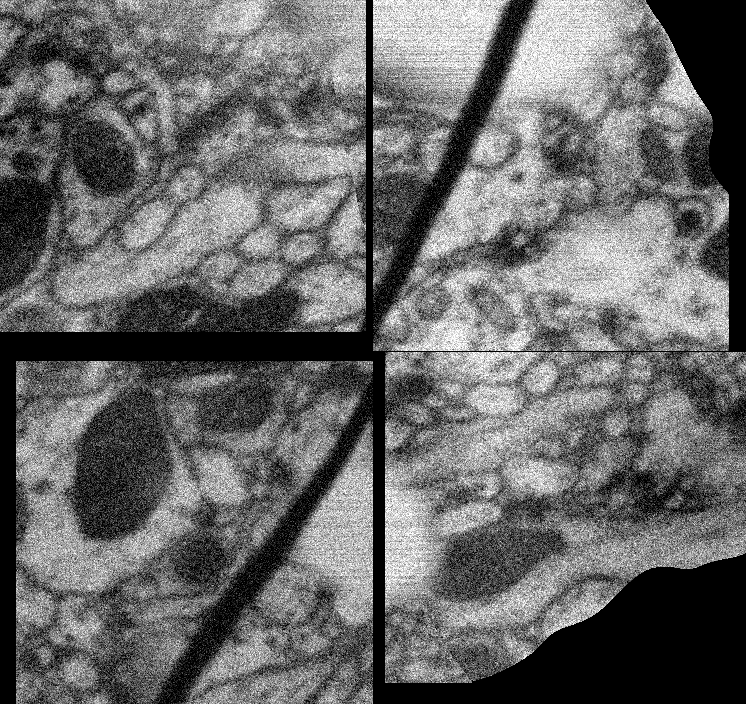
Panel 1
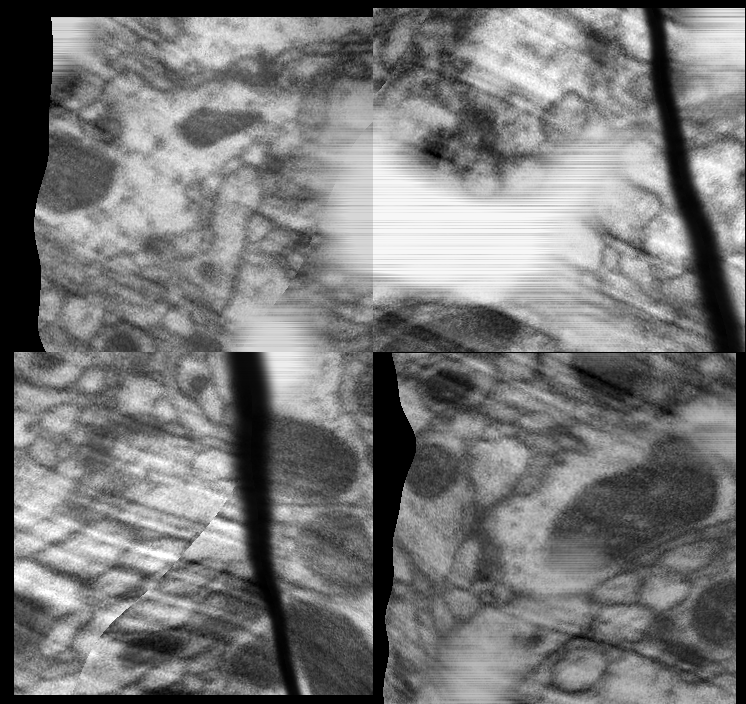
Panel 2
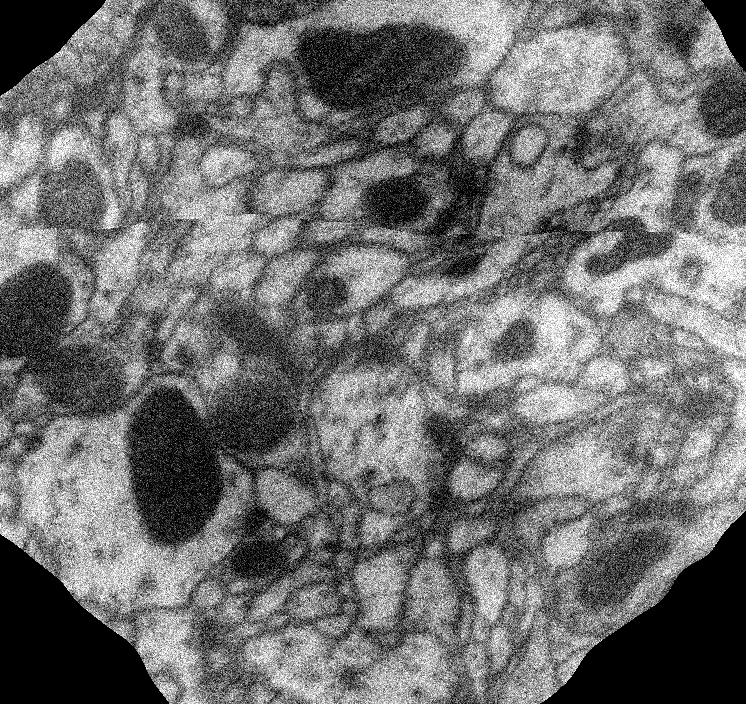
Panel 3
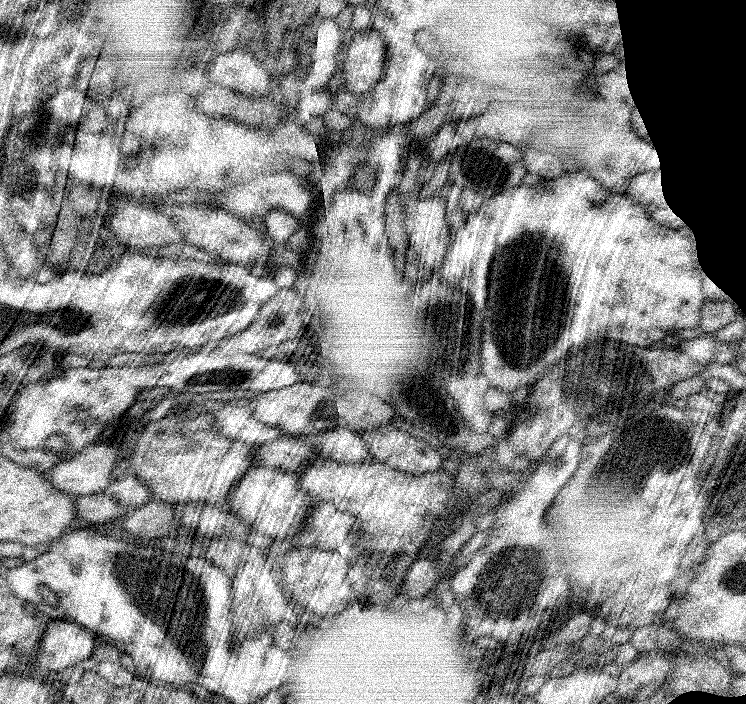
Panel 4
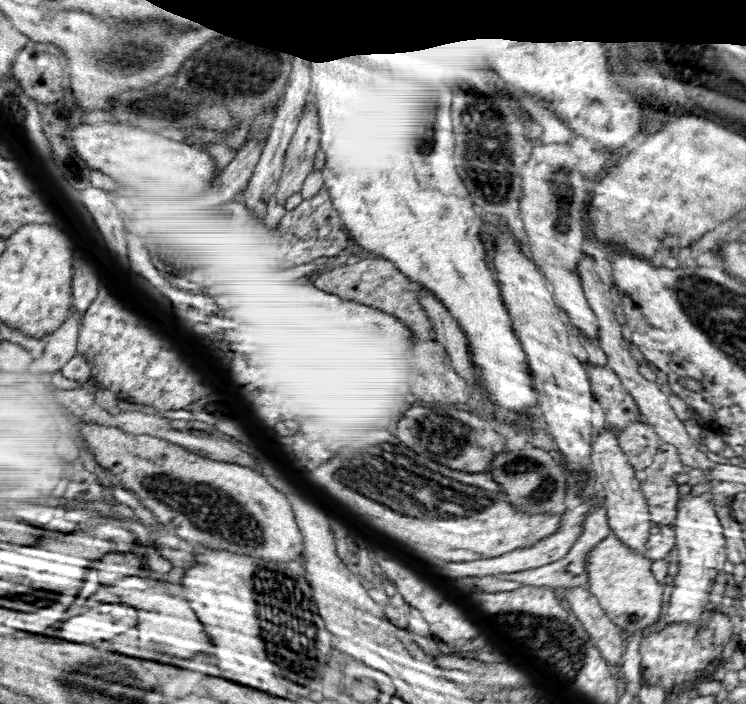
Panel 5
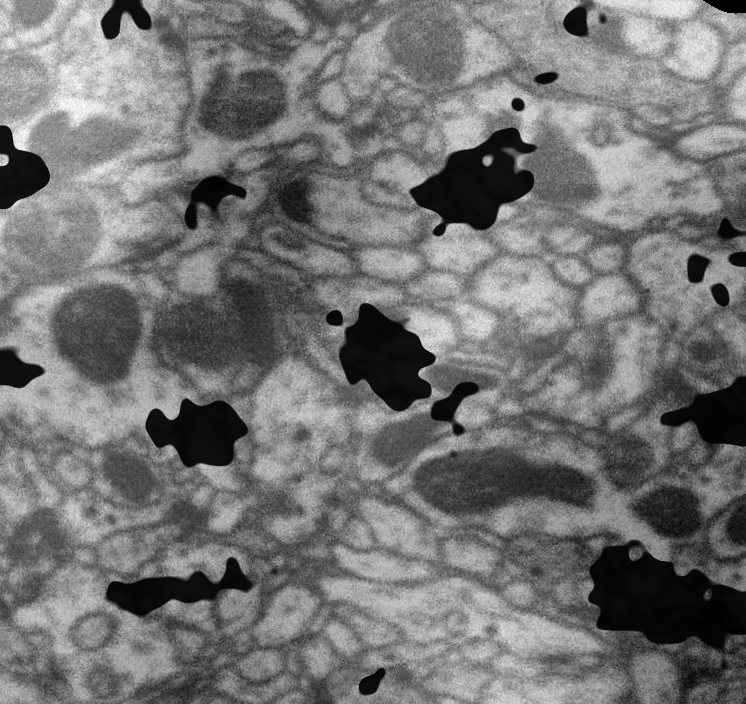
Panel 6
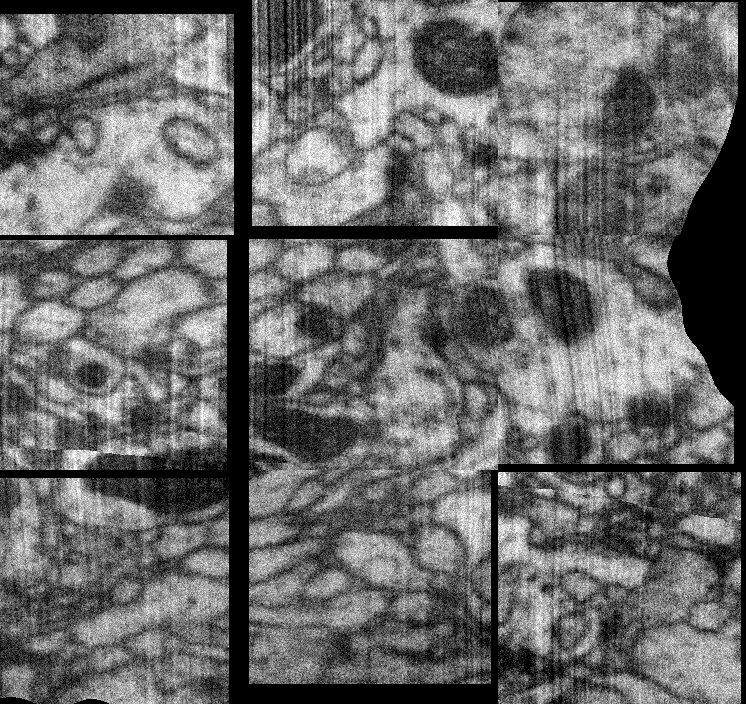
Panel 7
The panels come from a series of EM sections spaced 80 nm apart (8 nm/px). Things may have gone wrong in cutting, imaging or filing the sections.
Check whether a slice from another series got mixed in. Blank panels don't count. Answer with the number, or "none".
5

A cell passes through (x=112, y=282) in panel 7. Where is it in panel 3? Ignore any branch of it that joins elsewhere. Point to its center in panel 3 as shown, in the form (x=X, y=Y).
(x=435, y=141)

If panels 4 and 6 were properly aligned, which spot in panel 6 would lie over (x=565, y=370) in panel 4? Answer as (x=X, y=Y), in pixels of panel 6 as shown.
(x=78, y=263)

